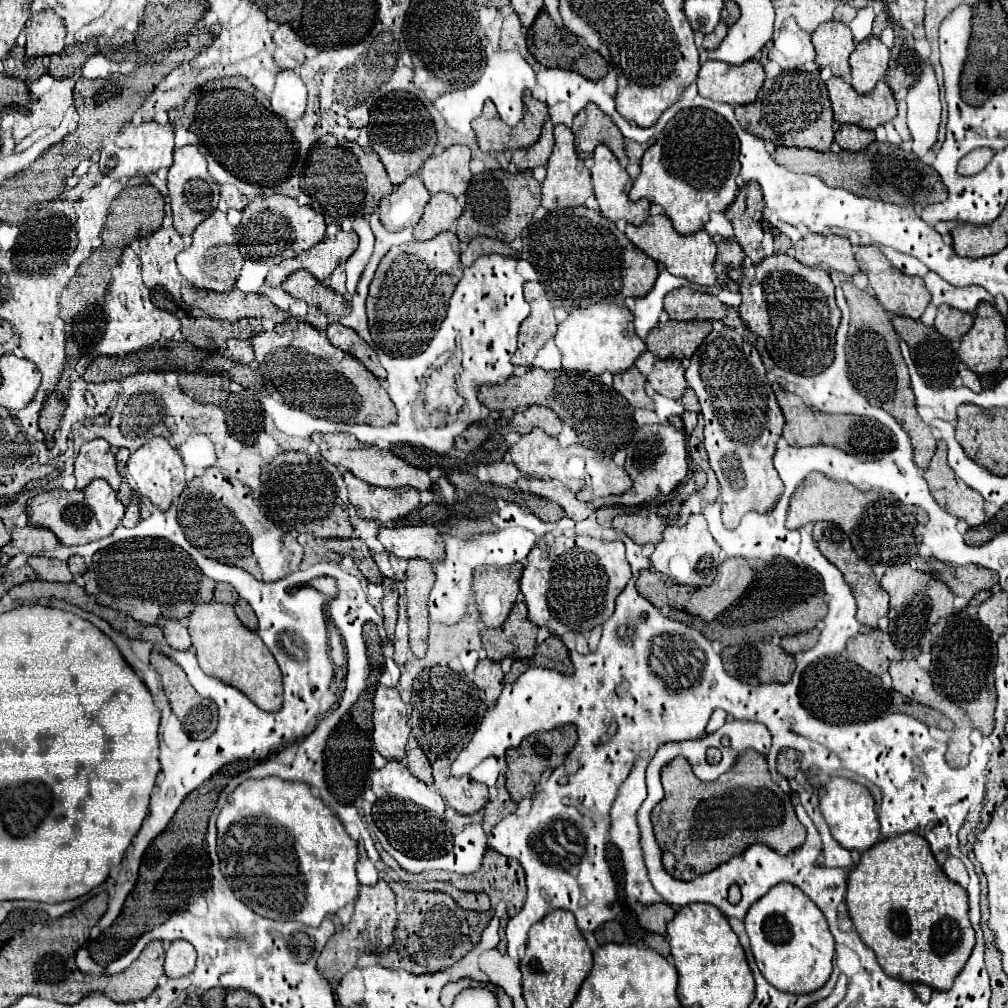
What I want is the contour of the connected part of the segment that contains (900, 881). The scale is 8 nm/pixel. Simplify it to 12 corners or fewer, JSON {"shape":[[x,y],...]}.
{"shape":[[917,834],[881,840],[845,902],[883,972],[949,990],[967,892]]}

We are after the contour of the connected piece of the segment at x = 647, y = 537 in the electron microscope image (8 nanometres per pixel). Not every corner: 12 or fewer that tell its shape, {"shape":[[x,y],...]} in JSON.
{"shape":[[653,510],[613,518],[635,544],[657,544],[665,524]]}

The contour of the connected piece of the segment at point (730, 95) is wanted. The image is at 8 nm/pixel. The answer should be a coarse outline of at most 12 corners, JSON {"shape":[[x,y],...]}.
{"shape":[[707,60],[697,88],[703,98],[737,106],[755,102],[765,72]]}

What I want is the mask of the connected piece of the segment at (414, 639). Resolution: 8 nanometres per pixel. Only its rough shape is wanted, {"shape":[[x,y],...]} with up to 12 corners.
{"shape":[[409,560],[409,640],[417,658],[427,652],[427,598],[435,574],[427,560]]}

